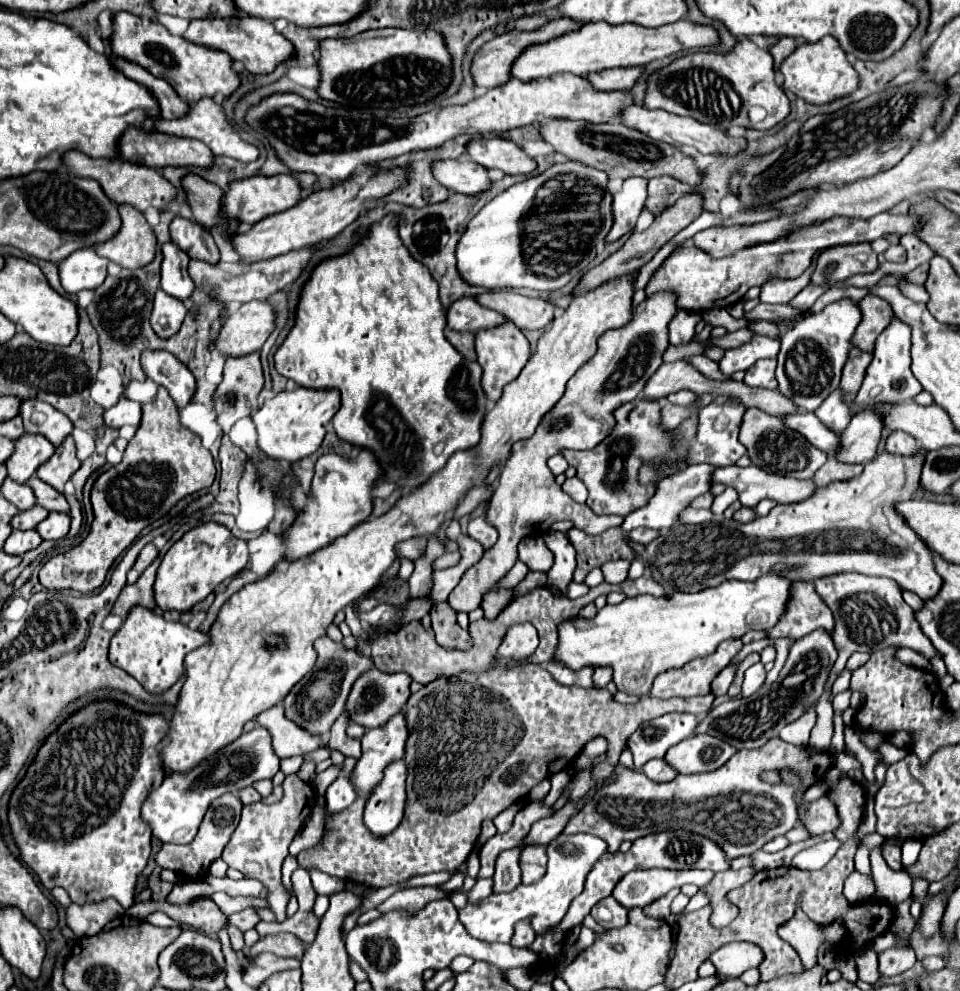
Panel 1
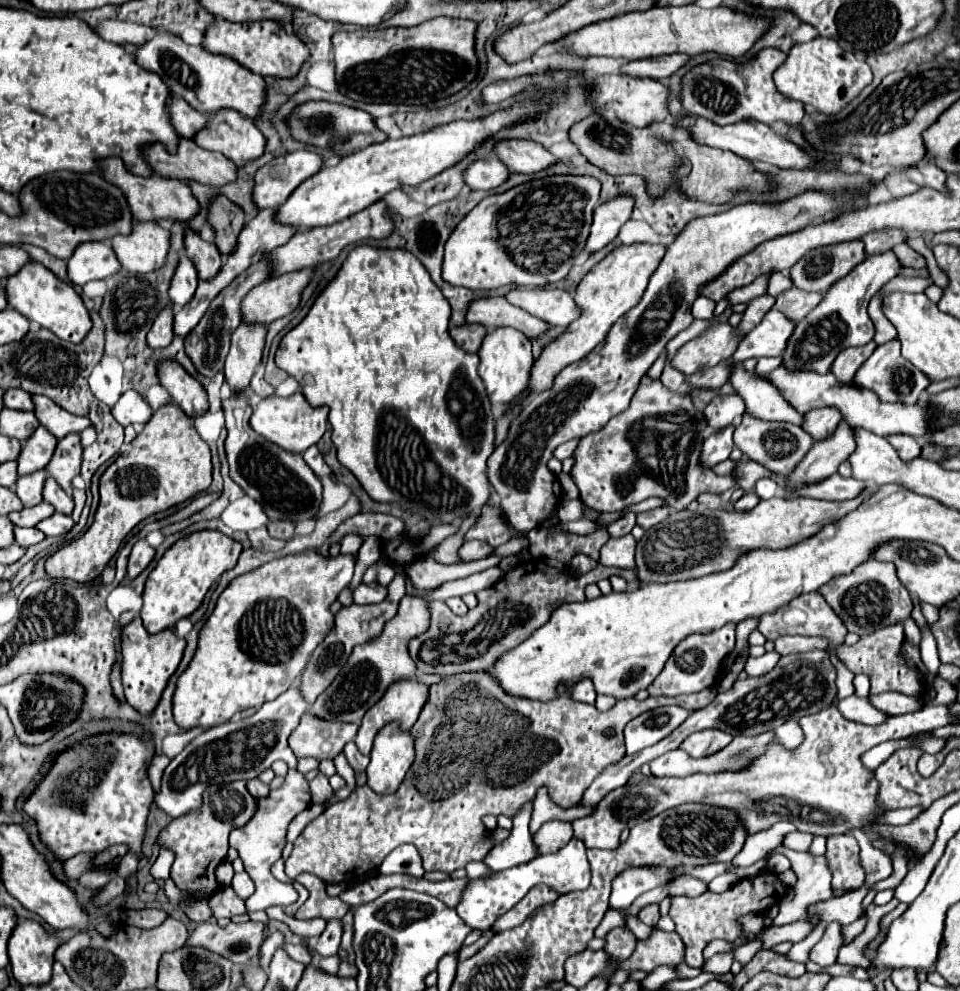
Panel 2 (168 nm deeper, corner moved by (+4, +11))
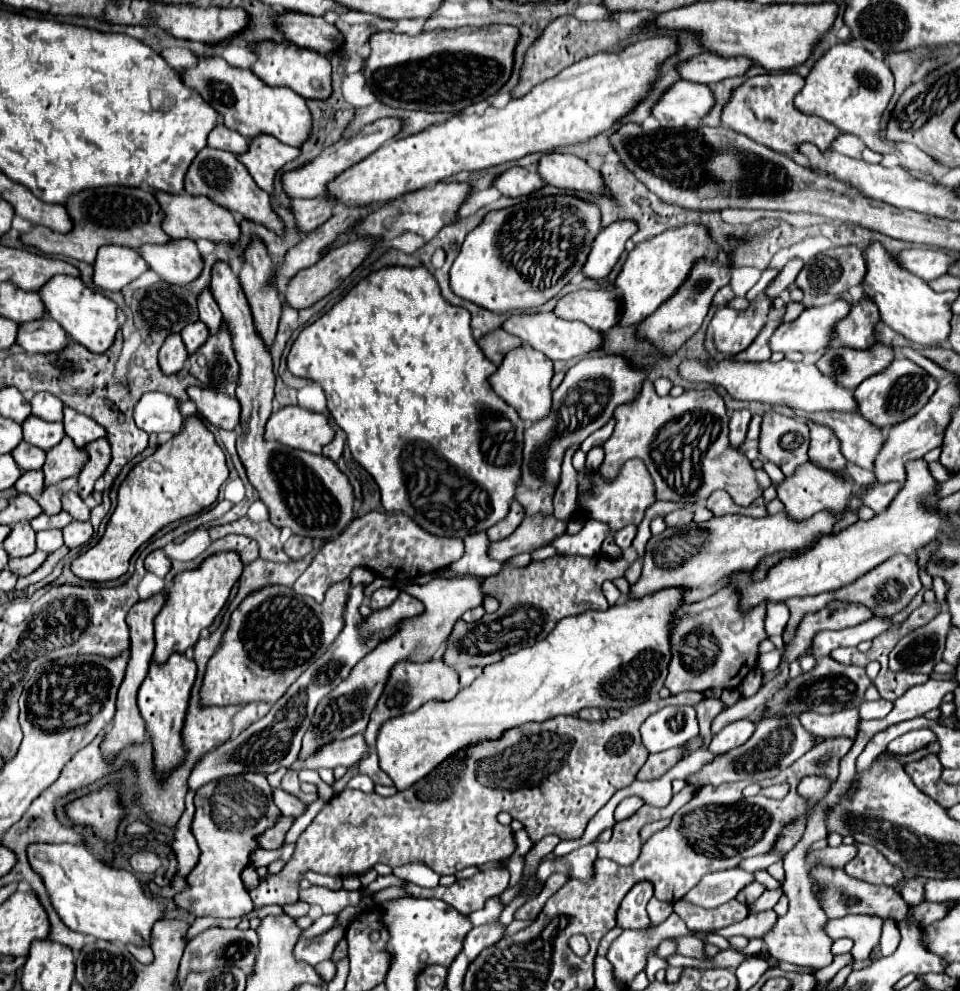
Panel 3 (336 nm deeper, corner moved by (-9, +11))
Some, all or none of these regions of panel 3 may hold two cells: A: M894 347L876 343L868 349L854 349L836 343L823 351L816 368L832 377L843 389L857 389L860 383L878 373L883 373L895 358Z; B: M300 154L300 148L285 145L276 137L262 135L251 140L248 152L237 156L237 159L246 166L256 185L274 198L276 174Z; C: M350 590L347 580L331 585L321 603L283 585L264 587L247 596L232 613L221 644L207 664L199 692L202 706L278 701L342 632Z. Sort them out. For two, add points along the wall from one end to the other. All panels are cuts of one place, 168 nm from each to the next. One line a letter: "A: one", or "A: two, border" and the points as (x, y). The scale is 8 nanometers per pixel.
A: one
B: one
C: one

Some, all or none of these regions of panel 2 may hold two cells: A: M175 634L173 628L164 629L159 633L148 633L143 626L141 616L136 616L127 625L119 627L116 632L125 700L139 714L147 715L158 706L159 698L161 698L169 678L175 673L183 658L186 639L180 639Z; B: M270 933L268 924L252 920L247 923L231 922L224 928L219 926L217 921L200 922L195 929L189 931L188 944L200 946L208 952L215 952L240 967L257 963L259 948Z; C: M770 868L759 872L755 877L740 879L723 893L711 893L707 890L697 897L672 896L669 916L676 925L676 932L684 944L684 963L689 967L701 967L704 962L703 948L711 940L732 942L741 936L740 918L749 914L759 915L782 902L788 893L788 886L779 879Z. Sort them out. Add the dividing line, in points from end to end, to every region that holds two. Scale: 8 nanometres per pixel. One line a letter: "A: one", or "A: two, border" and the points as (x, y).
A: one
B: one
C: one

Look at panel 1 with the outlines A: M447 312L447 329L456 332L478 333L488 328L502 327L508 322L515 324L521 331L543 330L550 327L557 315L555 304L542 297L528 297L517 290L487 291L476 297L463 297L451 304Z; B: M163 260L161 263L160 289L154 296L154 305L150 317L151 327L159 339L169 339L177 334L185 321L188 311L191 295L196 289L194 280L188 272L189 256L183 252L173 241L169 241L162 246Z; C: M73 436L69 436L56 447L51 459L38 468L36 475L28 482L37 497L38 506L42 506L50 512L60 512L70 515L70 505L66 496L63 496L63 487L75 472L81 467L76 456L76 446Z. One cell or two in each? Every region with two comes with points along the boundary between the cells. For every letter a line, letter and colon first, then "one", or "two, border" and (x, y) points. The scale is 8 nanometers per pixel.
A: two, border (475, 299), (496, 311), (502, 312), (508, 317), (509, 321)
B: two, border (160, 289), (162, 288), (169, 295), (186, 303)
C: two, border (35, 475), (48, 483), (61, 493)

